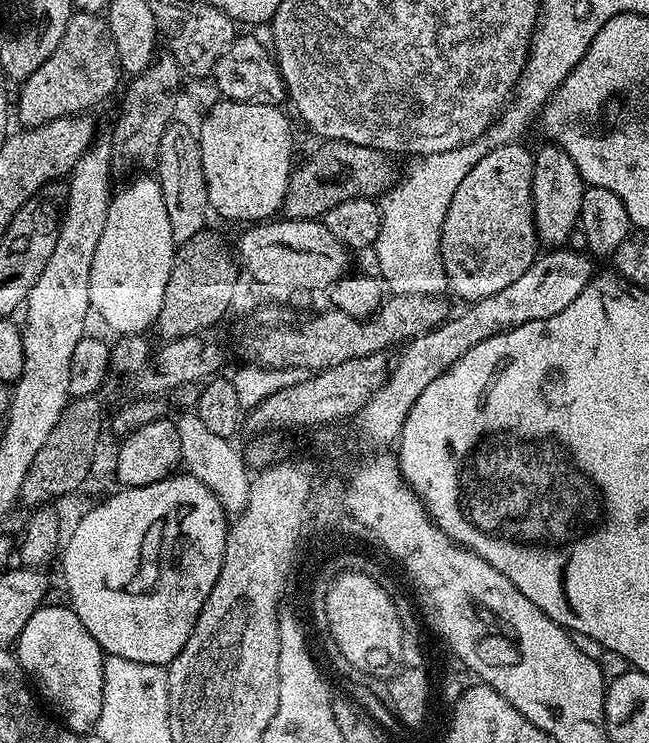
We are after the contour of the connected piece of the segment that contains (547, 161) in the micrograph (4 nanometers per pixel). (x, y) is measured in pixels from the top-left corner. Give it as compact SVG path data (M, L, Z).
M551 142L535 153L534 178L532 179L532 213L536 219L536 234L548 246L560 246L577 231L582 210L582 194L586 187L580 177L574 158Z

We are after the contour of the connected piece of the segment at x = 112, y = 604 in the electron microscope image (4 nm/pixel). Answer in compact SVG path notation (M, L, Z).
M187 474L119 490L109 500L91 505L62 552L67 603L105 654L167 666L186 646L198 614L218 582L230 520L216 495Z

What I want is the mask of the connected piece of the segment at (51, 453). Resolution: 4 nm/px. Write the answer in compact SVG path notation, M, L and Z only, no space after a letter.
M99 395L82 396L73 399L70 406L58 418L57 424L50 431L46 444L38 450L37 457L34 458L33 464L25 476L25 481L22 482L19 503L21 505L25 504L28 510L35 509L37 506L47 505L49 502L55 501L57 497L70 492L79 493L83 489L84 482L86 483L91 474L91 462L94 460L95 447L100 444L102 433L104 432L102 430L106 428L106 418L104 422L104 404L100 399Z

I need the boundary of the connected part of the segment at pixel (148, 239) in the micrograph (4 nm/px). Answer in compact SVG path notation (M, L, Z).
M151 175L132 180L124 189L117 191L106 214L106 226L102 226L102 238L98 238L98 250L94 250L90 266L89 302L91 311L101 316L116 334L144 334L157 323L162 310L162 298L166 294L166 282L170 282L172 259L177 245L170 230L170 217L160 184Z

